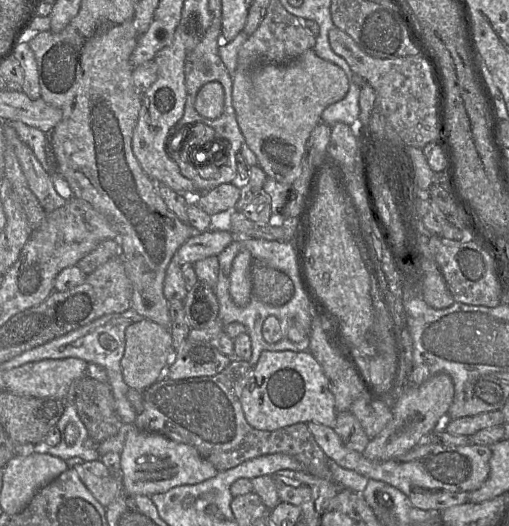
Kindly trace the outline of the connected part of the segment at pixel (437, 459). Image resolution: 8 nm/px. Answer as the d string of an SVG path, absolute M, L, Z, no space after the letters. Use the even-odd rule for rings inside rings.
M306 423L323 453L340 467L366 477L385 482L407 497L412 491L471 492L479 489L490 472L490 446L470 443L464 446L443 446L422 442L408 452L386 461L370 460L362 453L348 449L332 427Z

